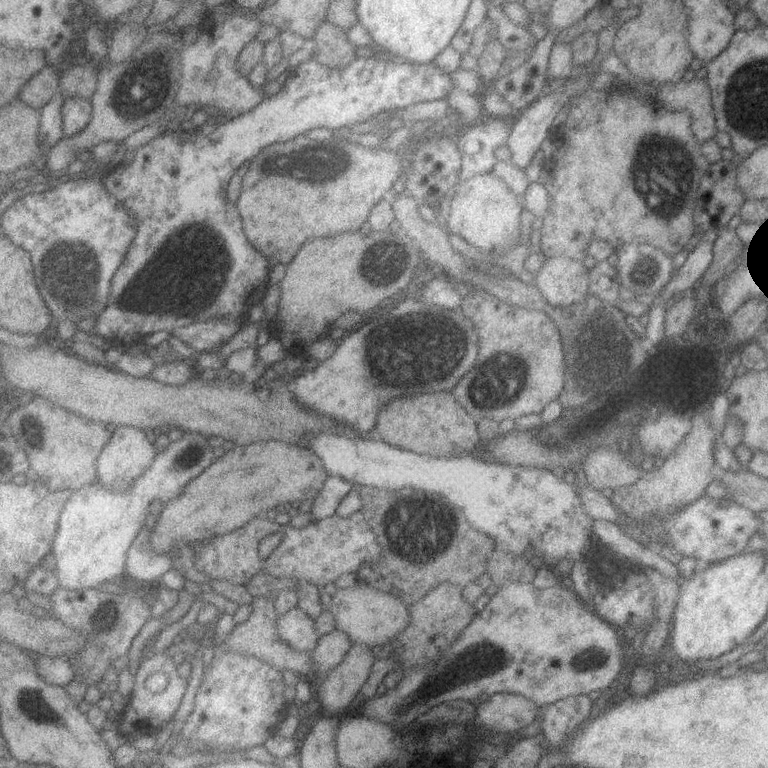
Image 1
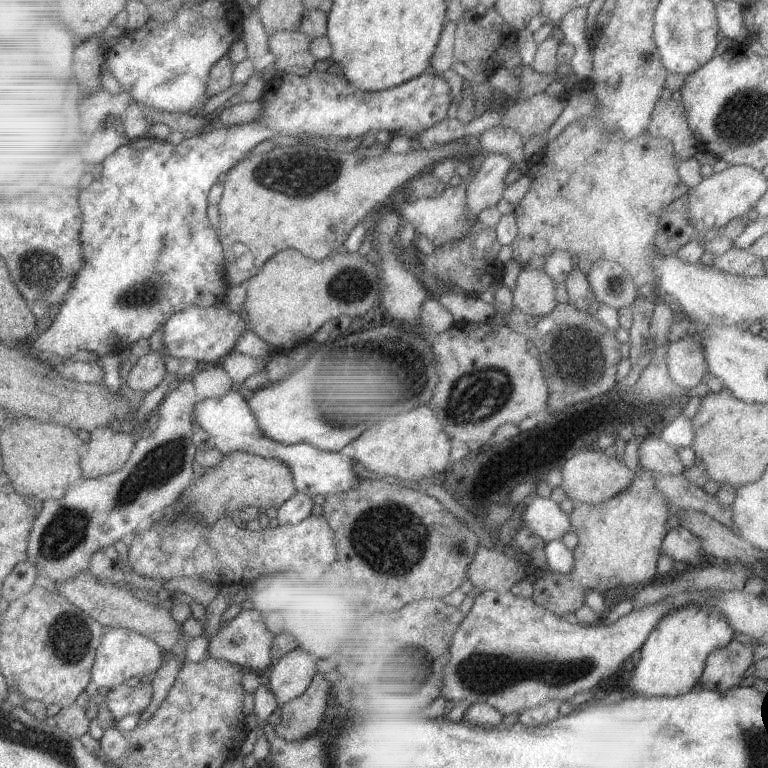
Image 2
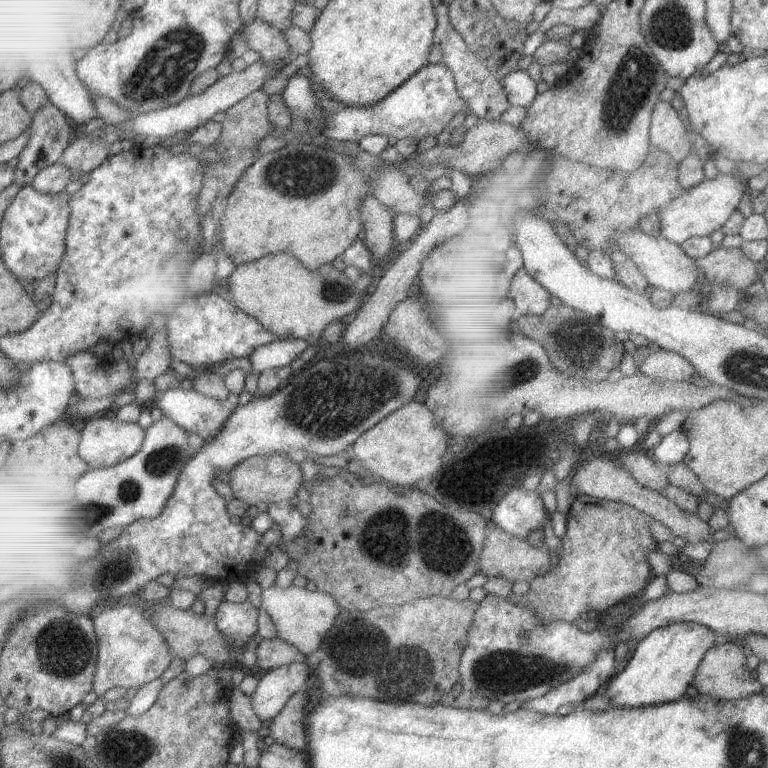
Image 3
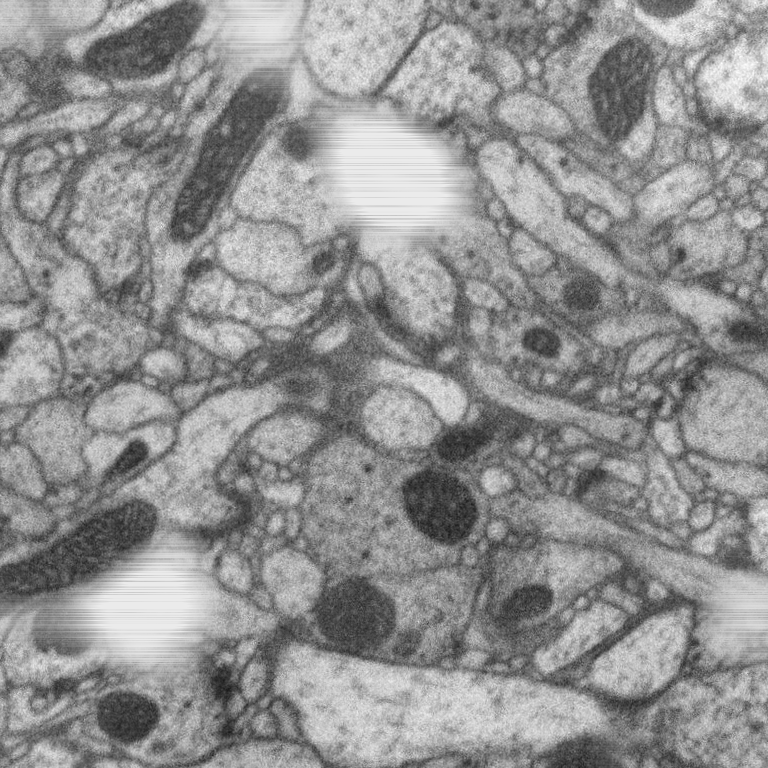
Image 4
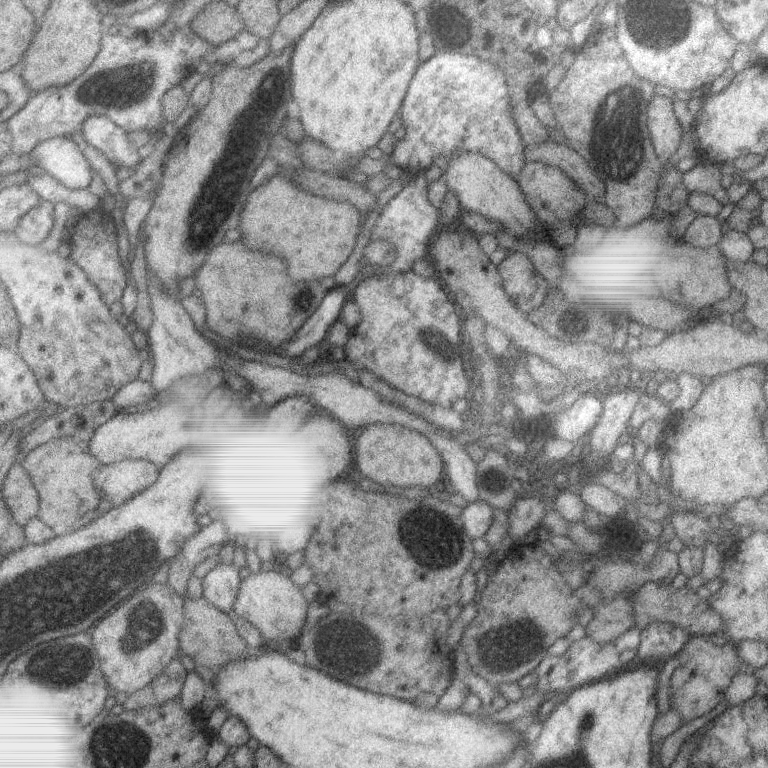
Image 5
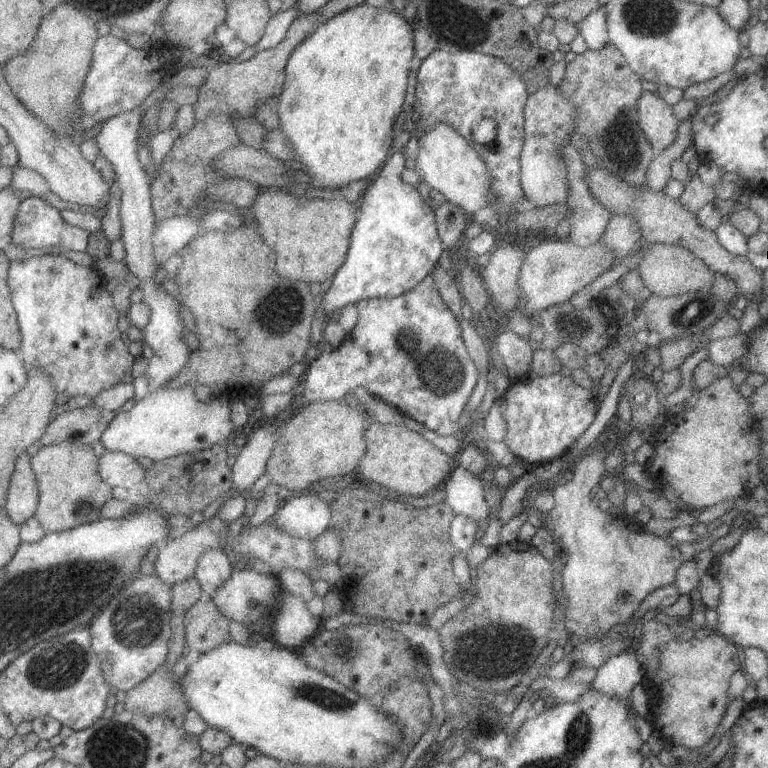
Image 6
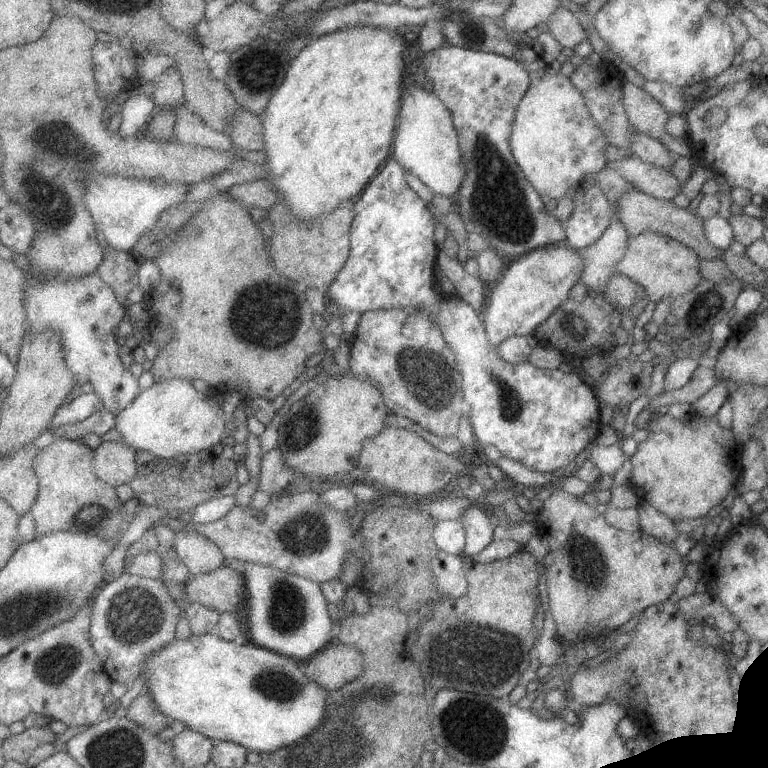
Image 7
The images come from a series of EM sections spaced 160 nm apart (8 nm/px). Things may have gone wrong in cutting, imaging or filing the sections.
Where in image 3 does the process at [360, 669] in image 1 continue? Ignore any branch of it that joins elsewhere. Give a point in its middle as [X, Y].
[287, 728]

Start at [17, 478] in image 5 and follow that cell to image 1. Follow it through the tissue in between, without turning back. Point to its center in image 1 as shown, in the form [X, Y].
[9, 528]

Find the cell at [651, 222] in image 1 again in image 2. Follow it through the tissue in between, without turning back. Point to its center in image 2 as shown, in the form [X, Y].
[589, 194]

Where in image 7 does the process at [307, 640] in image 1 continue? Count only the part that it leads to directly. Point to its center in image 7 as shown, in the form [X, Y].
[200, 556]

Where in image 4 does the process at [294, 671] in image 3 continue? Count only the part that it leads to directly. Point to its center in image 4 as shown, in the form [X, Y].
[252, 685]

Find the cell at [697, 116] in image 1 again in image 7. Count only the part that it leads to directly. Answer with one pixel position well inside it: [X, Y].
[646, 116]

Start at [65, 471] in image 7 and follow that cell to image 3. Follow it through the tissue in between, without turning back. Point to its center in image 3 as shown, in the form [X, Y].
[46, 466]

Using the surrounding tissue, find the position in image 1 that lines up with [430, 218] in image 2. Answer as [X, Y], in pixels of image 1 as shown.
[452, 205]

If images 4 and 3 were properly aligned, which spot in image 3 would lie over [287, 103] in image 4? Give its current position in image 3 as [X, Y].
[284, 136]

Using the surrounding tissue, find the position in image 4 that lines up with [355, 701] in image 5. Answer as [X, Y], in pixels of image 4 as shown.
[359, 668]

